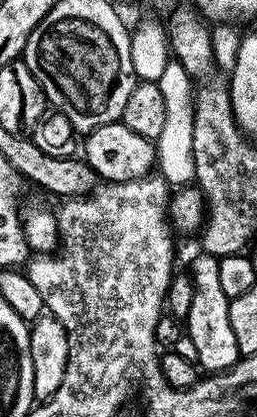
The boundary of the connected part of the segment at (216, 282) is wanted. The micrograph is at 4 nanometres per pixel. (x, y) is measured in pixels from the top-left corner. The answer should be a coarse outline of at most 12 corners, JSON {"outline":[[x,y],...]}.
{"outline":[[218,256],[191,264],[185,335],[204,373],[241,359]]}

